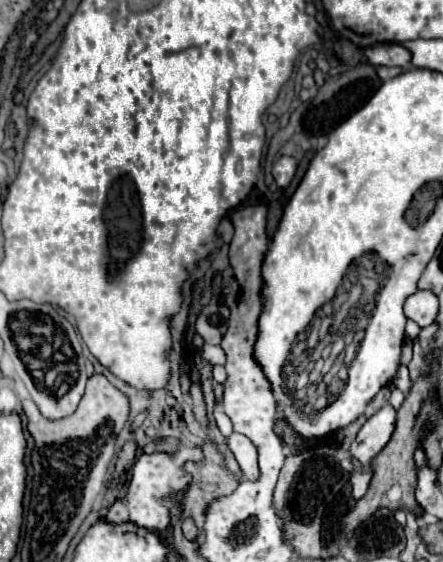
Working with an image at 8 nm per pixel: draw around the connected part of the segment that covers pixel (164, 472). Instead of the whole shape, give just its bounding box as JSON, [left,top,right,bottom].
[125,447,204,533]

